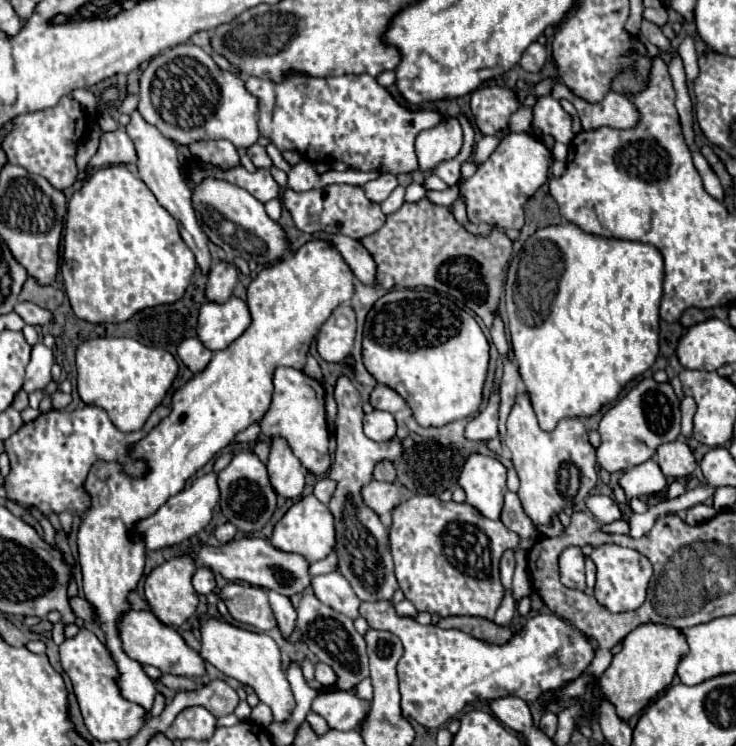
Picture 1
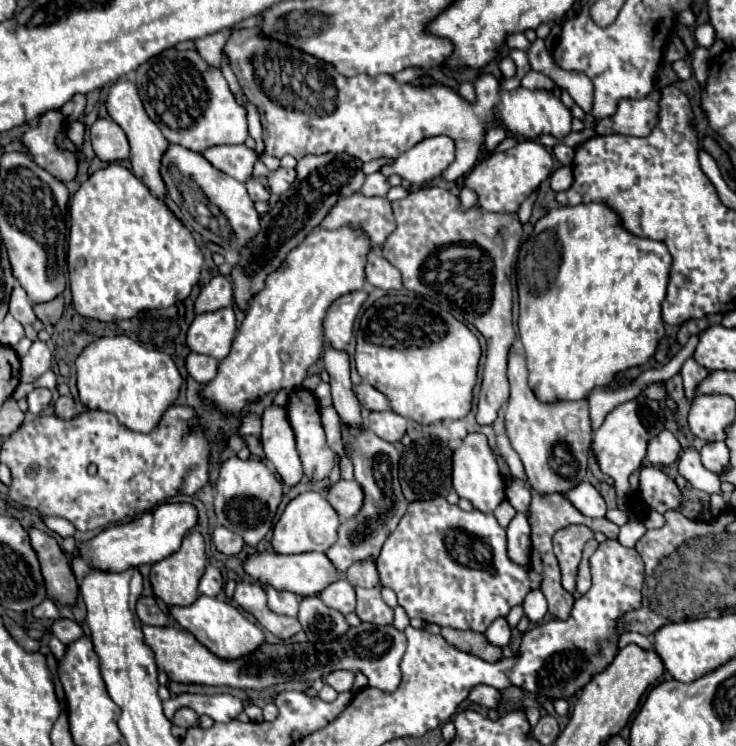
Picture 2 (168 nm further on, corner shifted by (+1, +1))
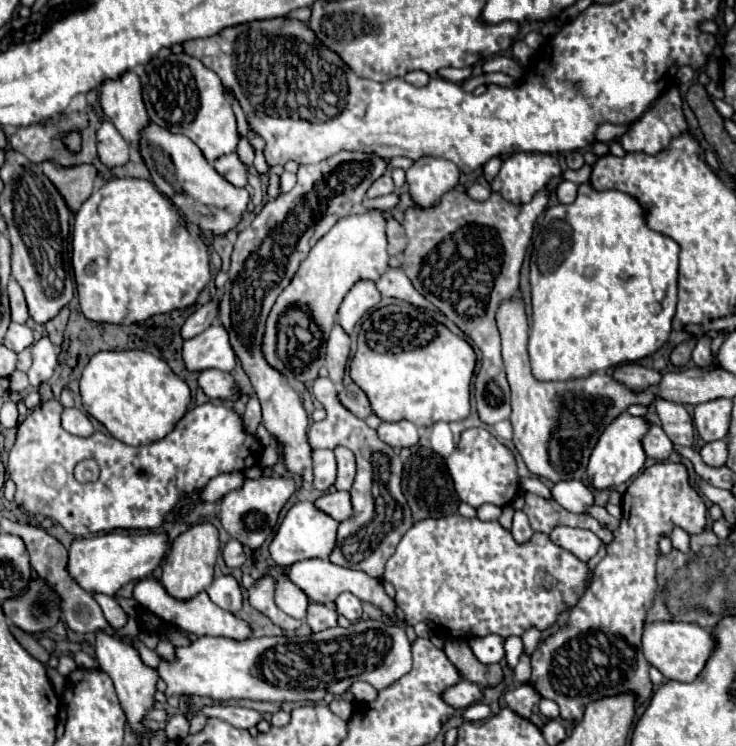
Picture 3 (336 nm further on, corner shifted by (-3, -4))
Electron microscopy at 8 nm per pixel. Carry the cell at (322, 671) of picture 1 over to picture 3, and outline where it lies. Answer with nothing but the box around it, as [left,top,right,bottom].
[350,681,378,703]

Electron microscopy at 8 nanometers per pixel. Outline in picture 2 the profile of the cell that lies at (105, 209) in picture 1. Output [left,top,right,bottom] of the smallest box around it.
[68,164,204,322]

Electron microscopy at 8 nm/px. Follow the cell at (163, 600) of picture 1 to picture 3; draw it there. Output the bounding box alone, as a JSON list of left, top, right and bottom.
[160,523,220,599]

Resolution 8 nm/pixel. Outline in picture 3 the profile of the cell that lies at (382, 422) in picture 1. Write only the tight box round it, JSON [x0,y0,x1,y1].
[378,421,420,449]

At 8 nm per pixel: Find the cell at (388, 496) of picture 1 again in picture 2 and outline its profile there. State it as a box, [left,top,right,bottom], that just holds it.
[328,480,364,518]

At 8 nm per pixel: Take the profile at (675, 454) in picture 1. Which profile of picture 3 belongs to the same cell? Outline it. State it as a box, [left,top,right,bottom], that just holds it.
[642,425,672,461]

